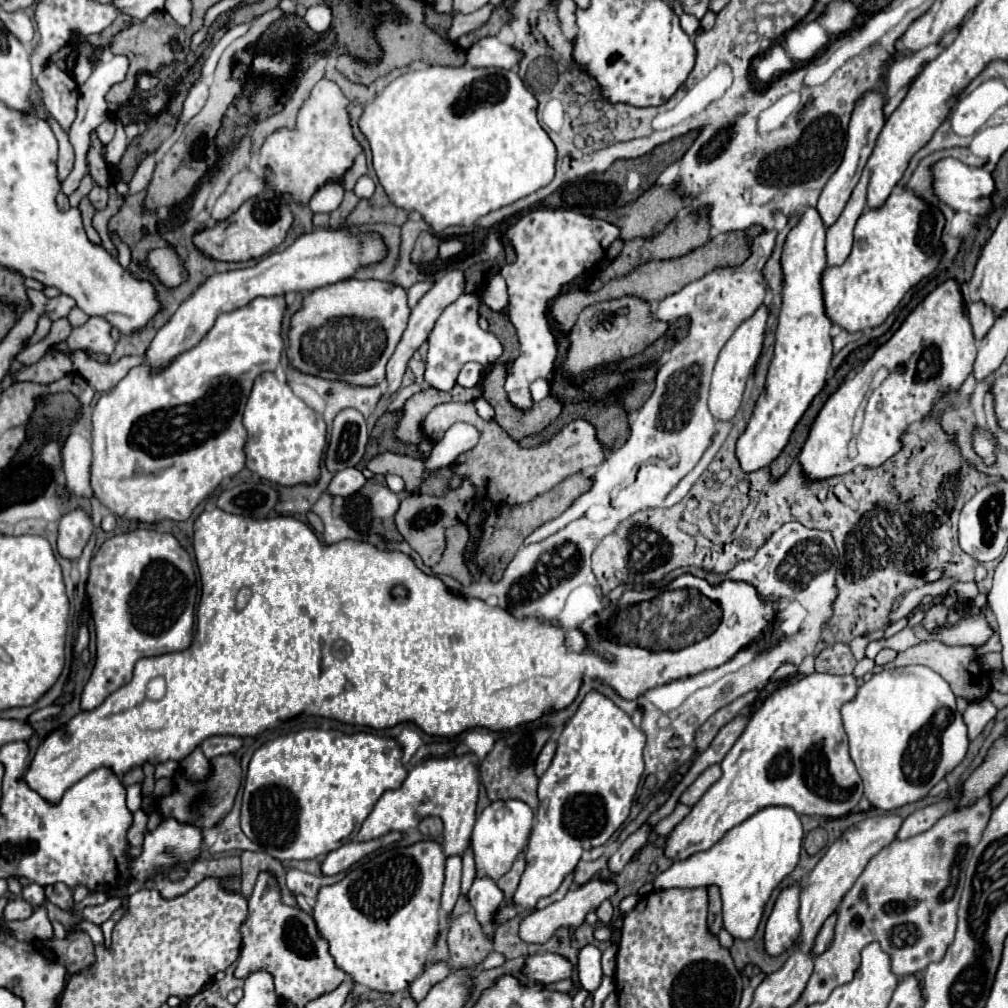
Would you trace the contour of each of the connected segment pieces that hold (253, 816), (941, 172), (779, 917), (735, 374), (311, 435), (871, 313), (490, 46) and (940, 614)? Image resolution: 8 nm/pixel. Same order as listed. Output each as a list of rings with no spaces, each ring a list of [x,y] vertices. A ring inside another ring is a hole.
[[[301,729],[289,735],[277,737],[273,741],[267,741],[253,753],[249,761],[245,789],[243,789],[241,831],[255,845],[259,845],[261,851],[265,851],[267,855],[279,861],[315,859],[325,855],[321,863],[323,875],[337,875],[383,845],[379,839],[373,839],[363,843],[351,841],[335,849],[335,841],[349,839],[349,835],[361,827],[361,823],[367,819],[367,815],[371,813],[371,809],[375,807],[375,803],[385,791],[397,789],[403,783],[409,771],[405,769],[401,757],[403,757],[403,749],[395,739],[379,737],[365,731],[347,735],[337,729],[329,729],[329,731]]]
[[[941,159],[937,163],[931,165],[931,175],[933,175],[933,195],[949,205],[953,211],[967,211],[971,215],[987,215],[991,213],[991,193],[995,191],[995,183],[991,173],[987,173],[985,169],[969,169],[965,163],[957,161],[957,159]]]
[[[793,883],[781,889],[773,905],[773,911],[765,927],[765,949],[769,955],[779,955],[787,951],[795,943],[795,937],[799,937],[799,931],[801,931],[801,925],[797,919],[799,893],[801,893],[801,885]]]
[[[761,305],[753,317],[749,317],[745,323],[741,323],[737,327],[737,331],[731,335],[731,339],[725,343],[725,347],[719,353],[715,371],[713,371],[713,379],[711,379],[711,393],[709,393],[709,411],[715,419],[733,419],[733,415],[737,413],[741,399],[743,399],[743,391],[745,391],[745,383],[749,379],[751,367],[755,365],[755,361],[761,355],[763,349],[763,339],[765,339],[765,331],[767,331],[767,307]]]
[[[263,373],[255,379],[249,401],[243,413],[243,425],[247,429],[245,457],[247,469],[257,473],[261,479],[279,483],[279,485],[297,485],[297,483],[313,483],[319,477],[319,463],[325,449],[325,421],[319,413],[315,413],[309,405],[305,405],[285,383],[277,381],[273,373]]]
[[[897,189],[889,195],[889,199],[881,207],[865,209],[855,225],[855,241],[851,255],[845,259],[843,265],[825,267],[821,275],[823,305],[831,323],[837,323],[845,331],[861,331],[865,327],[881,325],[887,319],[887,315],[899,305],[903,295],[925,275],[935,271],[943,255],[943,245],[941,245],[943,225],[945,225],[943,215],[931,209],[919,197],[915,197],[915,193],[909,189]]]
[[[497,37],[479,39],[465,51],[465,55],[467,55],[467,65],[471,67],[513,69],[519,63],[519,51],[501,43]]]
[[[943,603],[933,605],[933,607],[925,613],[925,617],[923,617],[923,621],[921,621],[921,627],[927,629],[929,633],[935,631],[937,627],[951,627],[951,623],[949,623],[949,609],[947,609]]]

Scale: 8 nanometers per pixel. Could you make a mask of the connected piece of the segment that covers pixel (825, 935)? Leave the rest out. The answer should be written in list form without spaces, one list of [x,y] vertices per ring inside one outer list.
[[[835,911],[833,915],[829,915],[829,917],[825,919],[823,927],[819,929],[819,933],[817,933],[817,937],[815,937],[815,943],[813,943],[813,949],[811,949],[813,955],[821,955],[821,953],[825,953],[825,951],[829,949],[829,945],[831,945],[831,941],[833,941],[835,921],[837,921],[837,911]]]

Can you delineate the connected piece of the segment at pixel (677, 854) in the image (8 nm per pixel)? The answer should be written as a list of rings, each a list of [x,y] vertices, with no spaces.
[[[813,673],[803,677],[795,685],[787,685],[777,689],[763,707],[751,717],[741,737],[735,741],[731,751],[721,761],[723,775],[711,789],[699,799],[699,803],[691,809],[691,813],[671,831],[665,855],[671,859],[683,859],[691,853],[707,851],[715,845],[729,829],[743,823],[747,817],[757,813],[759,809],[771,805],[791,807],[797,815],[821,815],[821,817],[843,817],[851,813],[861,795],[863,783],[861,777],[849,757],[847,735],[843,731],[841,707],[849,703],[857,693],[857,683],[853,675],[829,675],[829,673]]]

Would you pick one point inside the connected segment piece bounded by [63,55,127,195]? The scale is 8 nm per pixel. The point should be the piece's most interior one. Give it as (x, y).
(92, 110)

